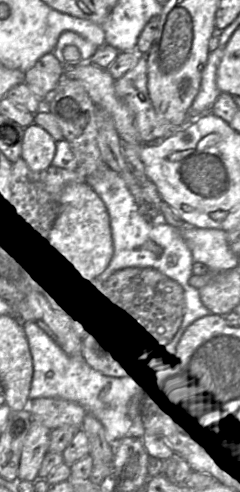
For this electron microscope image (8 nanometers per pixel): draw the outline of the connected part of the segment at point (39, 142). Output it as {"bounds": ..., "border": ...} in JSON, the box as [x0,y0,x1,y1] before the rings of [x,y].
{"bounds":[21,124,56,171],"border":[[[31,124],[24,130],[21,158],[33,171],[48,168],[56,153],[56,141],[42,127]]]}

